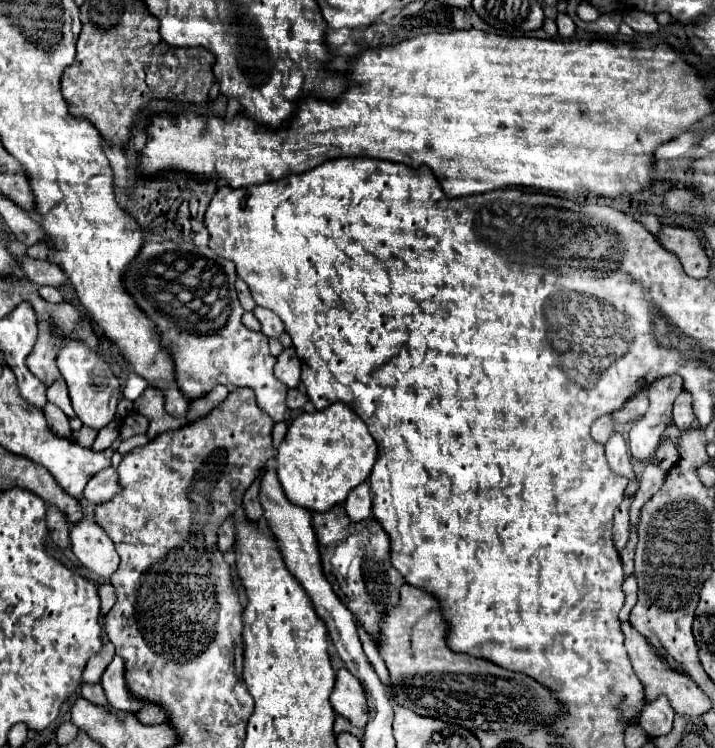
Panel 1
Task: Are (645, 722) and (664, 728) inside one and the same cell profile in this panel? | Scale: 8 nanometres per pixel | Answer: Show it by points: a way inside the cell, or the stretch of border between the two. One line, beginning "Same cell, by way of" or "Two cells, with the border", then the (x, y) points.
Same cell, by way of (655, 727)

